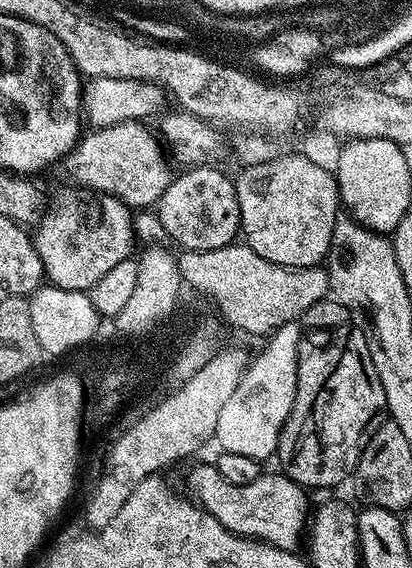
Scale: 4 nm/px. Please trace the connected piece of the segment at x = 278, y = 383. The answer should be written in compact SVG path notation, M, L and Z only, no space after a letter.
M300 322L284 323L264 340L265 348L252 356L245 376L235 385L235 393L223 404L217 422L215 443L221 451L243 453L258 461L272 460L283 425L295 405L297 358L303 328Z

